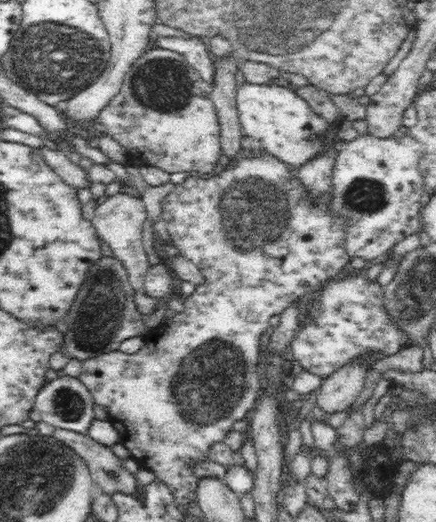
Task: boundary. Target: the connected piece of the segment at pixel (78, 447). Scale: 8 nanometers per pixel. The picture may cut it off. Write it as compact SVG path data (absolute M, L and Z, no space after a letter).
M55 428L53 435L87 462L93 481L97 485L97 492L111 495L119 492L126 500L138 503L144 501L143 493L142 498L133 496L137 489L142 488L135 480L135 475L125 470L123 460L115 456L107 446L95 441L88 433Z

